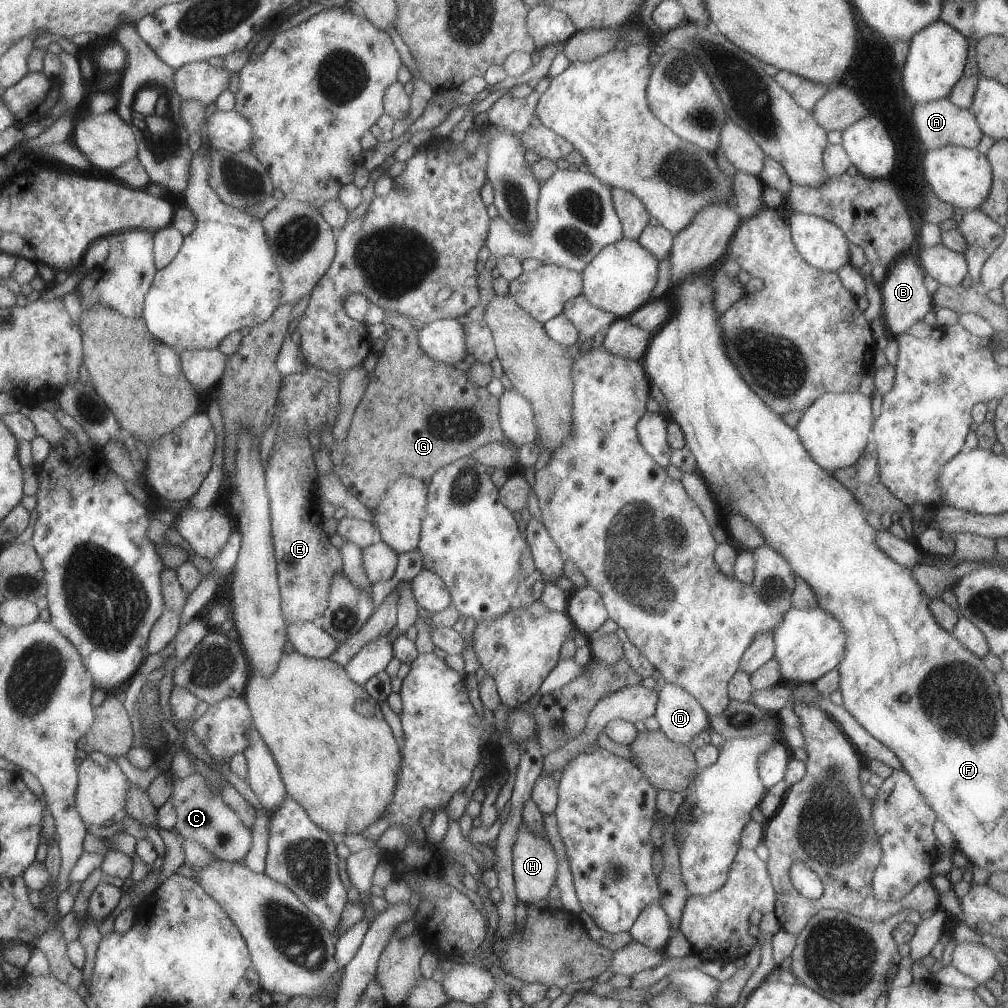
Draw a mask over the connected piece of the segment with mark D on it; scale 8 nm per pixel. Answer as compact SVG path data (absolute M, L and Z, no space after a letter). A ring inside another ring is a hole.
M666 683L658 692L654 716L659 730L683 746L690 747L693 737L709 728L708 715L697 700L671 683Z

